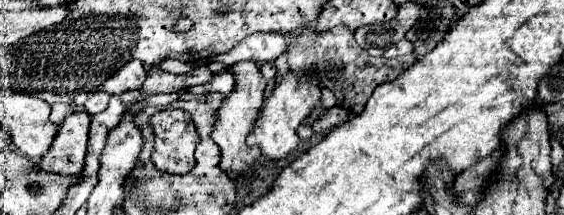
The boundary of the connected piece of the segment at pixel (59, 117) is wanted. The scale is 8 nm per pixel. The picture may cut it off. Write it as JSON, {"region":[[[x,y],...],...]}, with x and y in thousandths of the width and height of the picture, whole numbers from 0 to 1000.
{"region":[[[99,479],[99,488],[92,488],[92,535],[89,535],[89,553],[99,563],[99,572],[106,572],[106,563],[113,563],[113,544],[117,544],[121,526],[131,526],[124,488],[117,488],[117,479]]]}

